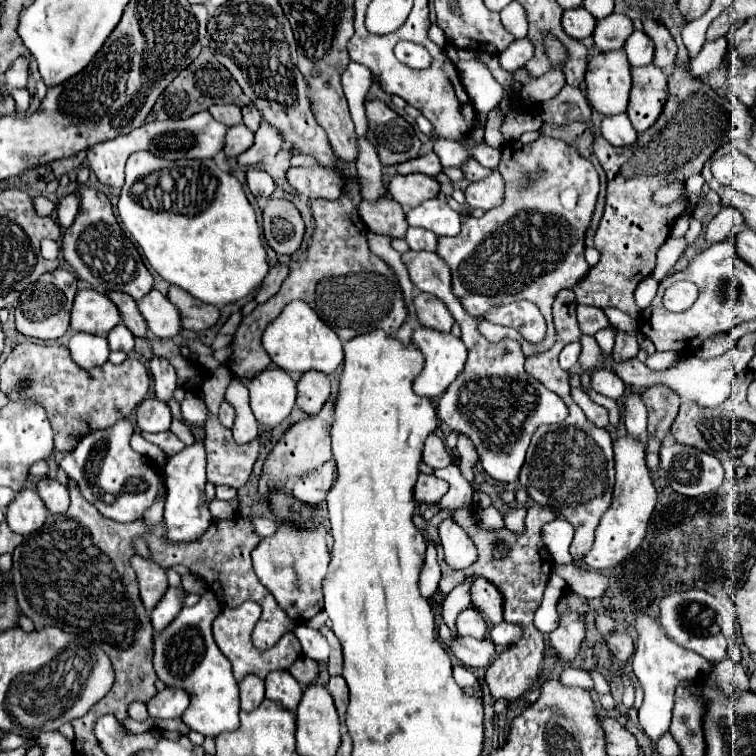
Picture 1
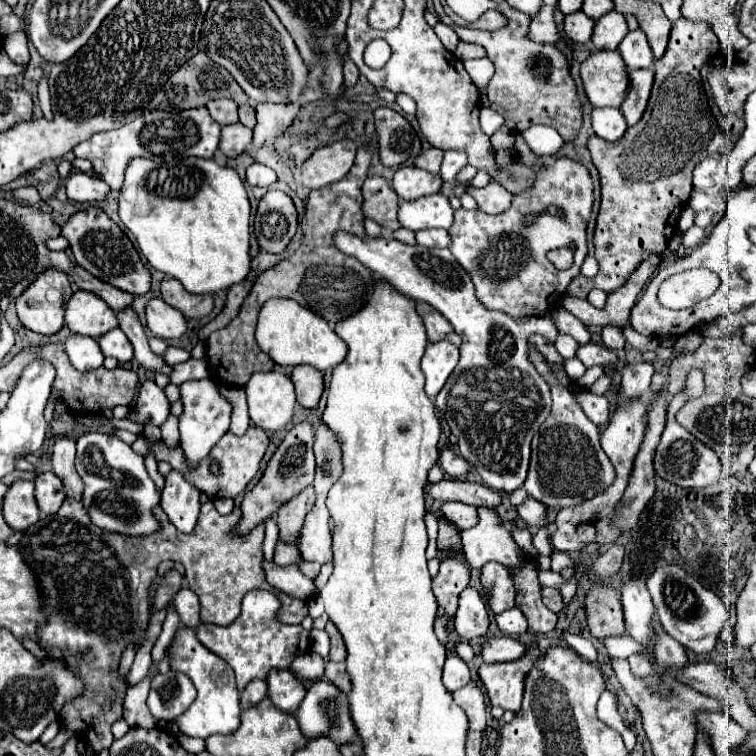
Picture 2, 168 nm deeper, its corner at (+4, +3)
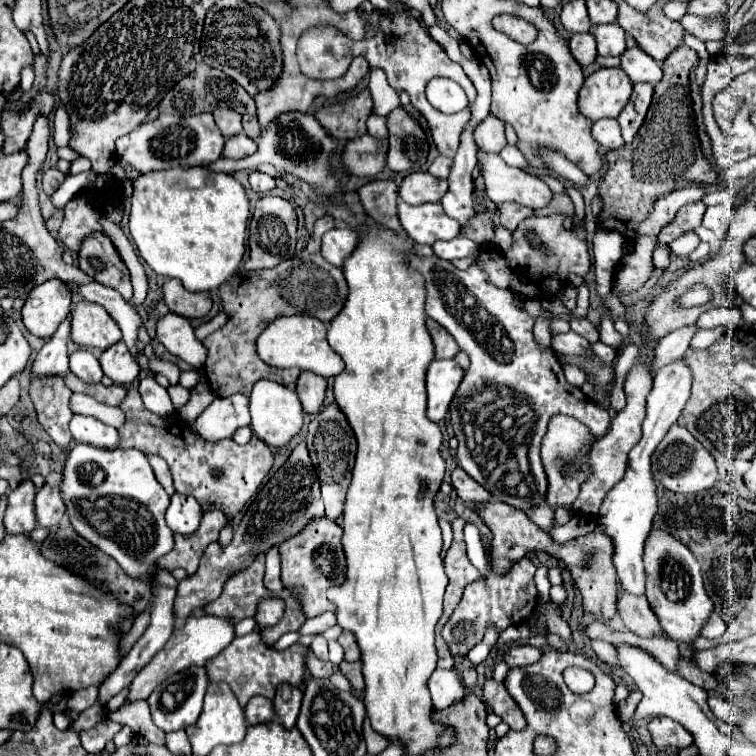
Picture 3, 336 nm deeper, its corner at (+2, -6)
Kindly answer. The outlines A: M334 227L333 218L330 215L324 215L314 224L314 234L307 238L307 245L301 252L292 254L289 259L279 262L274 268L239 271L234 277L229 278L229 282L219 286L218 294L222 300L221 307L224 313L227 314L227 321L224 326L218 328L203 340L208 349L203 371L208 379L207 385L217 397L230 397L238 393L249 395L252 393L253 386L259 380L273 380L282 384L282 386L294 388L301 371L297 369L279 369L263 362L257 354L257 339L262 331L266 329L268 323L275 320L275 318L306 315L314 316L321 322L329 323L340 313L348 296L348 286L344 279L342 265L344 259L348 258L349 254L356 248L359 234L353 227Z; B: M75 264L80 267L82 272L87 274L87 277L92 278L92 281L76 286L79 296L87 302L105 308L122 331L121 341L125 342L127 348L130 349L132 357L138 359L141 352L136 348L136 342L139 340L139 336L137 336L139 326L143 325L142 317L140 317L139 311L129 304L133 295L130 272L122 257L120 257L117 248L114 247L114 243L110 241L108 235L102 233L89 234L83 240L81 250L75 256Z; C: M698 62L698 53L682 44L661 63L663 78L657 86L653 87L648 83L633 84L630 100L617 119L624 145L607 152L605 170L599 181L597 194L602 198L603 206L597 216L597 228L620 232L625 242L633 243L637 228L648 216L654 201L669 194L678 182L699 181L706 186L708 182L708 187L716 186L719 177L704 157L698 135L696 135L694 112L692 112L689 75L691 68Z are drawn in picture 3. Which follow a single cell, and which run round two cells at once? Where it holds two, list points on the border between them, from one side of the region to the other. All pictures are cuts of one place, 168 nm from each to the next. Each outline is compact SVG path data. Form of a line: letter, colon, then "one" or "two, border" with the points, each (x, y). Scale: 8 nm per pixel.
A: two, border (333, 228), (331, 227), (321, 236), (319, 252), (326, 260), (341, 269)
B: two, border (92, 281), (98, 281), (103, 285), (112, 287), (128, 301)
C: two, border (654, 87), (650, 105), (642, 124), (632, 140), (624, 143)

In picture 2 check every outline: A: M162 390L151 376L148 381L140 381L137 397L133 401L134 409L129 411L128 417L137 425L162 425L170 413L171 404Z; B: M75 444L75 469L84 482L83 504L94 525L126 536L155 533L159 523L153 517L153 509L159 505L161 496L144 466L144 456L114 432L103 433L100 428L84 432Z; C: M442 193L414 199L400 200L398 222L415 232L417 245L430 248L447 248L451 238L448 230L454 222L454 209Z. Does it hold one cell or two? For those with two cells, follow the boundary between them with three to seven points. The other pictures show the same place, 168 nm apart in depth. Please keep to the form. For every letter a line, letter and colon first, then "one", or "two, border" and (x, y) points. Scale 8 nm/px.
A: one
B: one
C: two, border (447, 230), (441, 227), (432, 227), (414, 231)

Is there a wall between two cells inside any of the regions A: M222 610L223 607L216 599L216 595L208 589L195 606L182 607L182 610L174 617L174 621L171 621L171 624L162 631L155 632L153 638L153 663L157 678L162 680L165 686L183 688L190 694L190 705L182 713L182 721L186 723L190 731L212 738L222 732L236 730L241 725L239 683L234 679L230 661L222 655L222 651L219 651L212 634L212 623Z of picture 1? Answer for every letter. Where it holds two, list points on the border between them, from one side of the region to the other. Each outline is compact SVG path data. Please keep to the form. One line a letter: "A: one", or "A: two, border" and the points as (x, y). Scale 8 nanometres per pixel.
A: one

